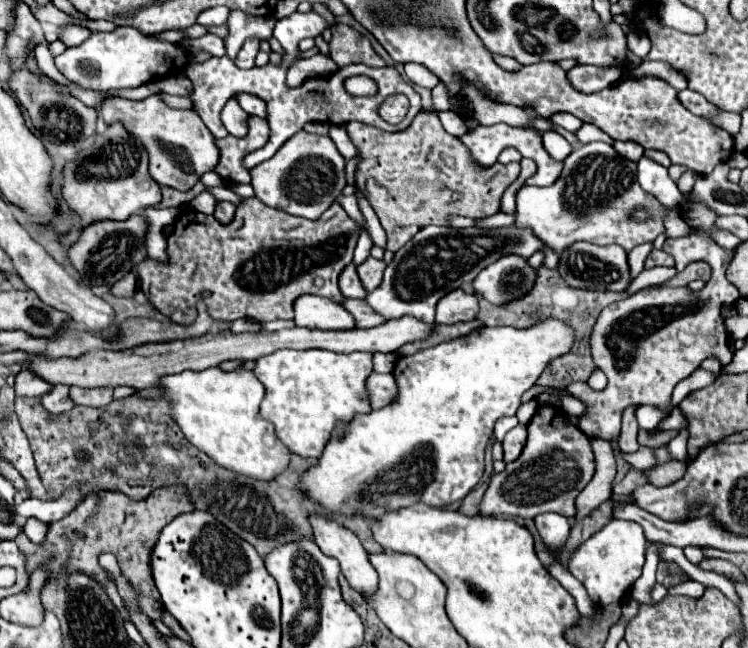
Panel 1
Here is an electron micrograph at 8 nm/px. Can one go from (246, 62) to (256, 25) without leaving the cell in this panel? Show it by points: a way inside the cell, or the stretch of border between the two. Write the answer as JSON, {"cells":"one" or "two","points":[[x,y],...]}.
{"cells":"two","points":[[235,61],[238,57],[238,52],[240,52],[246,40],[258,39],[261,41]]}

